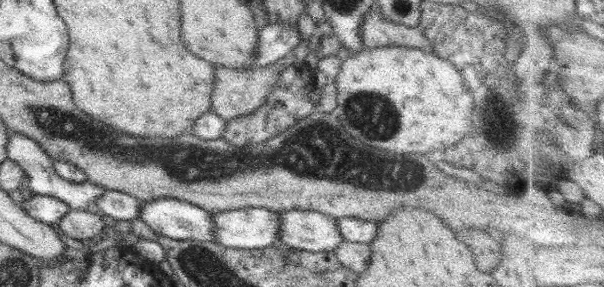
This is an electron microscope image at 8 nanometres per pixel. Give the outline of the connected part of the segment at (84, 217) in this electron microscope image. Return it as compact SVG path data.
M70 209L58 222L59 230L69 238L89 243L96 234L101 234L104 227L112 224L98 211L79 211Z

